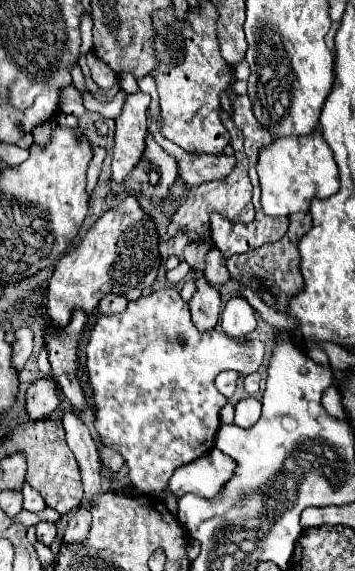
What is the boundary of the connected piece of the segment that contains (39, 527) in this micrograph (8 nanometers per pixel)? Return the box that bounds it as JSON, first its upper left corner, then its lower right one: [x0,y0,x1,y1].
[36,522,56,546]

